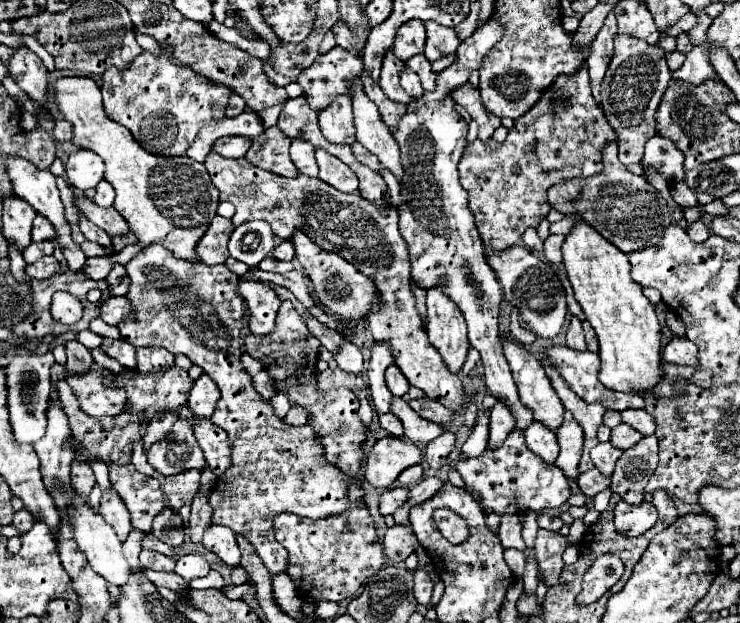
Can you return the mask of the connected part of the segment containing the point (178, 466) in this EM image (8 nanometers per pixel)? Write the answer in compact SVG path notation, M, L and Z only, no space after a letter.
M183 418L173 424L173 428L163 440L155 442L147 450L147 458L149 464L163 476L179 474L189 468L201 470L205 466L203 450L195 440L193 426L189 420Z

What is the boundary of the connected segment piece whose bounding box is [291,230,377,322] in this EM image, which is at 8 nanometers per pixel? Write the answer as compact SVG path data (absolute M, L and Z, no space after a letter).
M295 230L291 236L291 244L295 246L295 256L299 264L305 268L307 276L311 278L315 286L315 294L319 298L319 308L331 316L341 316L345 322L357 322L363 320L369 314L369 306L377 302L377 292L373 290L373 282L365 278L353 264L345 262L341 256L327 252L319 248L307 234L301 230Z

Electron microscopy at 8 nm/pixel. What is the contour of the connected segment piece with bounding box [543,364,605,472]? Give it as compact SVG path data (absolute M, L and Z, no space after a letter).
M543 364L543 368L545 368L545 372L547 372L547 376L549 376L549 380L551 380L553 388L555 388L555 392L559 394L563 406L573 414L573 418L579 422L579 426L585 432L585 444L583 444L583 456L581 456L579 470L587 472L589 468L593 468L593 462L589 458L589 450L599 444L599 440L597 440L597 428L603 424L605 408L597 406L597 404L589 406L587 402L581 402L581 398L577 398L577 394L573 394L565 386L565 382L561 382L561 376L557 376L557 370L549 370L549 366L545 366L545 364Z

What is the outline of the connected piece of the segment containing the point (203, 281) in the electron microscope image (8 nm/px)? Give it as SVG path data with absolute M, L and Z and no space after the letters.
M159 244L143 248L135 260L127 266L127 276L131 280L127 298L131 302L131 316L121 320L119 332L121 338L135 348L139 346L161 346L171 354L185 354L193 364L201 366L201 370L217 382L221 390L221 398L215 406L211 422L223 428L229 434L233 444L233 466L217 480L211 506L213 506L213 524L229 526L233 532L245 534L249 542L253 542L257 554L263 558L267 570L271 574L285 572L287 566L287 550L276 542L273 531L273 518L281 512L291 512L307 518L325 518L333 514L341 514L349 508L347 474L339 472L335 466L327 464L323 458L323 450L319 442L313 438L313 430L309 426L287 426L273 414L269 402L265 402L253 388L251 376L245 372L241 364L241 328L243 328L243 300L237 294L239 276L235 276L225 264L209 266L201 262L185 262L173 258L169 250Z

